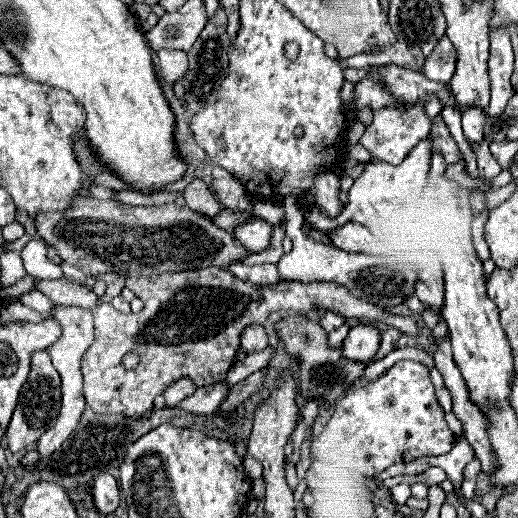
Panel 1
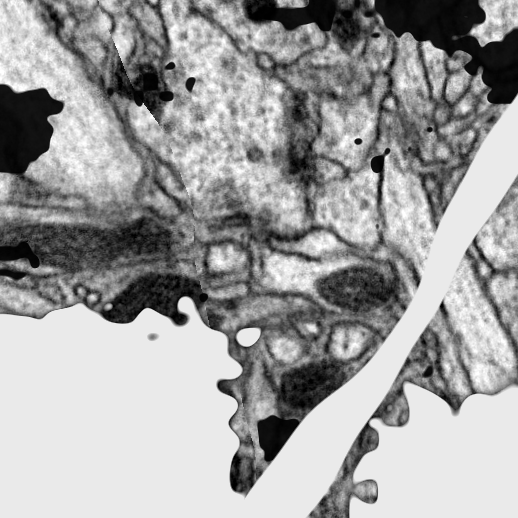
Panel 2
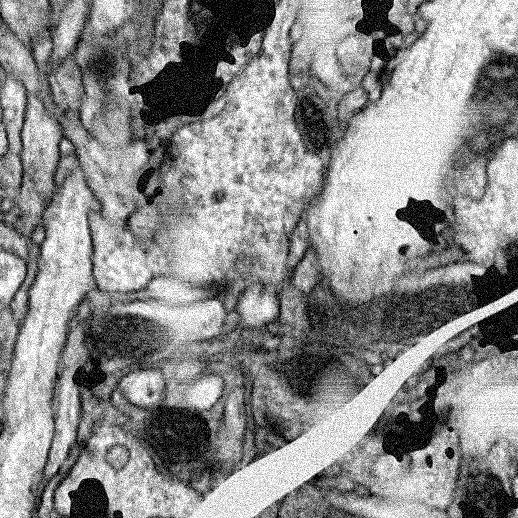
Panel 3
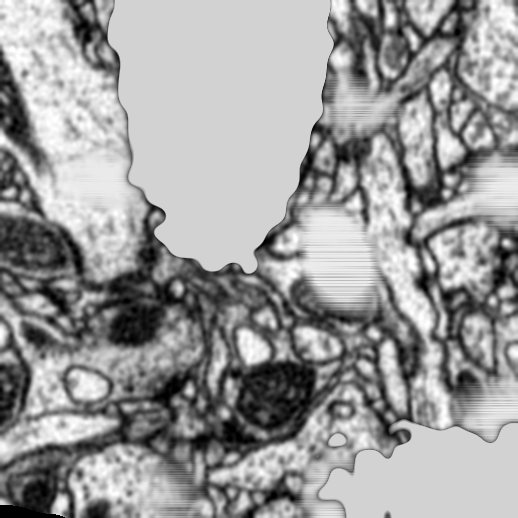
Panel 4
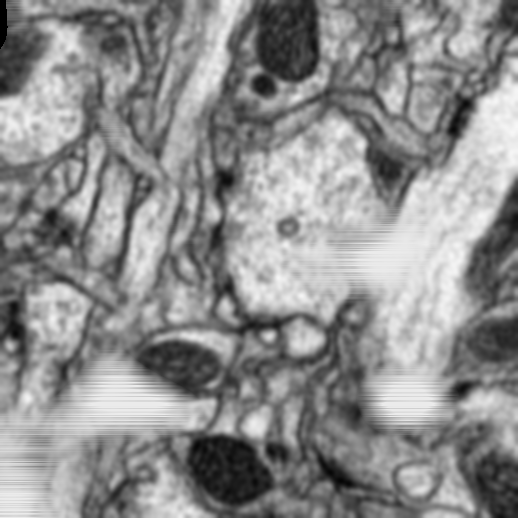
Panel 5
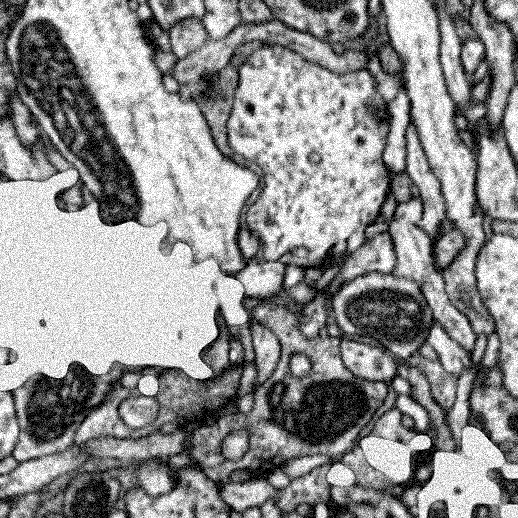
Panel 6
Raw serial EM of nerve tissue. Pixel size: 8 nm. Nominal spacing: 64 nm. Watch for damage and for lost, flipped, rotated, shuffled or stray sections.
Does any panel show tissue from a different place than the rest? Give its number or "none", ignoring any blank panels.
none

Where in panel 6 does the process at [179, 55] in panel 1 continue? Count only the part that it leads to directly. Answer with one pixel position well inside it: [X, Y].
[164, 61]

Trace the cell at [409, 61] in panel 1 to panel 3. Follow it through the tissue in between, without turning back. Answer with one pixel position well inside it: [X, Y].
[112, 96]

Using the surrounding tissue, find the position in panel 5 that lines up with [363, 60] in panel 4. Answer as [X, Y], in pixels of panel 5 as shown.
[175, 128]

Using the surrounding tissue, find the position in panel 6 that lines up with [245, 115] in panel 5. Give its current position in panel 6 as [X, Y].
[365, 51]

